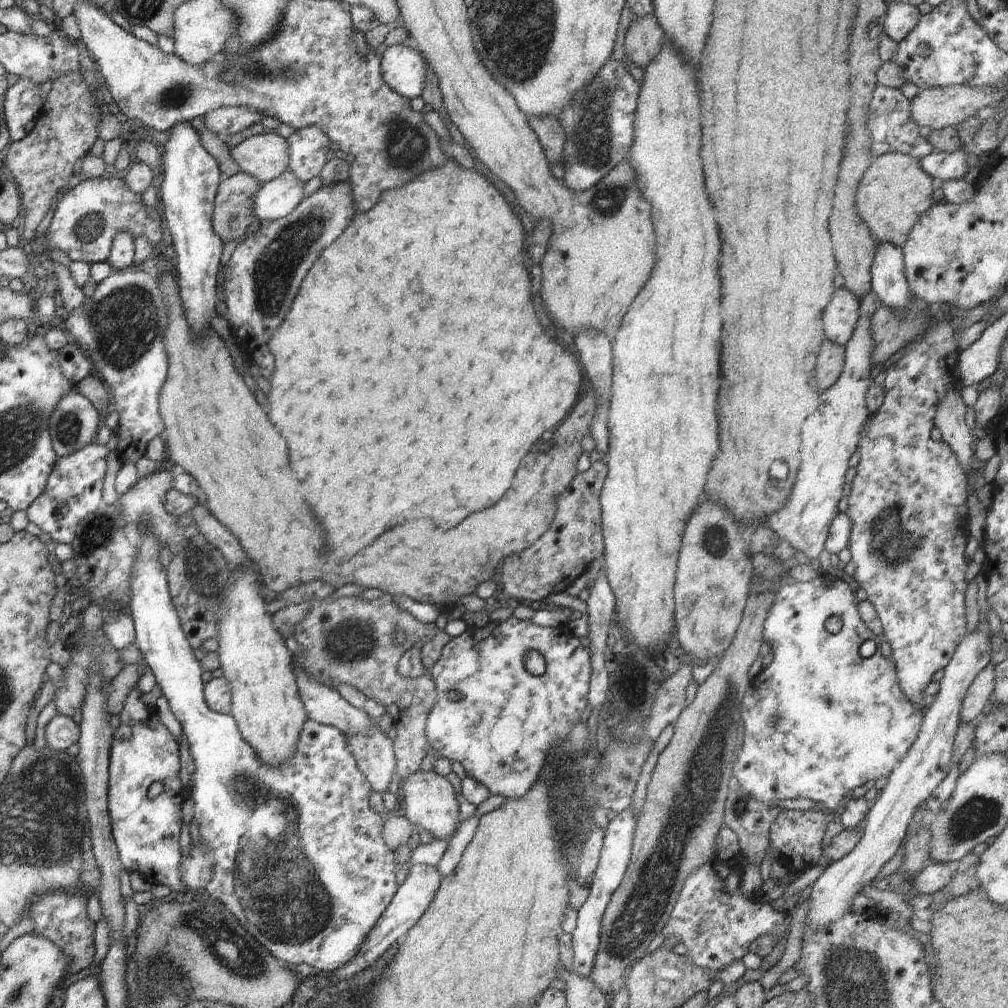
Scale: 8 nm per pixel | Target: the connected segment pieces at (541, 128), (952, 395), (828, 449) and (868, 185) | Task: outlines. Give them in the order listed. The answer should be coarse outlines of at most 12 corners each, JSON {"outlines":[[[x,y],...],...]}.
{"outlines":[[[527,116],[547,160],[562,160],[564,130],[556,116]],[[960,389],[938,398],[934,427],[965,474],[978,466]],[[859,300],[838,380],[802,424],[800,470],[766,516],[780,541],[816,560],[870,417],[870,320]],[[915,157],[873,159],[856,212],[877,243],[901,247],[935,205]]]}

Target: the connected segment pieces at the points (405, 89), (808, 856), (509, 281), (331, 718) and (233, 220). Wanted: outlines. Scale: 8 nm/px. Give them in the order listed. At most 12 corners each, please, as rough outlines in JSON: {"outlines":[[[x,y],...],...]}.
{"outlines":[[[403,44],[388,46],[382,78],[394,92],[421,96],[426,60]],[[782,810],[769,830],[772,860],[799,875],[822,858],[831,817]],[[453,157],[352,224],[264,410],[350,560],[496,504],[580,390]],[[293,660],[308,719],[346,734],[376,721],[338,691],[316,682]],[[242,172],[222,179],[212,228],[223,243],[257,220],[262,185]]]}

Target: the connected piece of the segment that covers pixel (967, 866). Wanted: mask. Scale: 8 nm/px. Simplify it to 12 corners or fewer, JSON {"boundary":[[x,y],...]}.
{"boundary":[[967,855],[950,884],[934,895],[932,912],[957,896],[981,888],[975,858]]}

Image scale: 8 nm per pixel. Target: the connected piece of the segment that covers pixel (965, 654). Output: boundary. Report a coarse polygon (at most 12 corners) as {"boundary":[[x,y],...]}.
{"boundary":[[967,632],[914,744],[869,807],[862,840],[826,867],[804,934],[838,922],[948,776],[962,700],[992,662]]}

